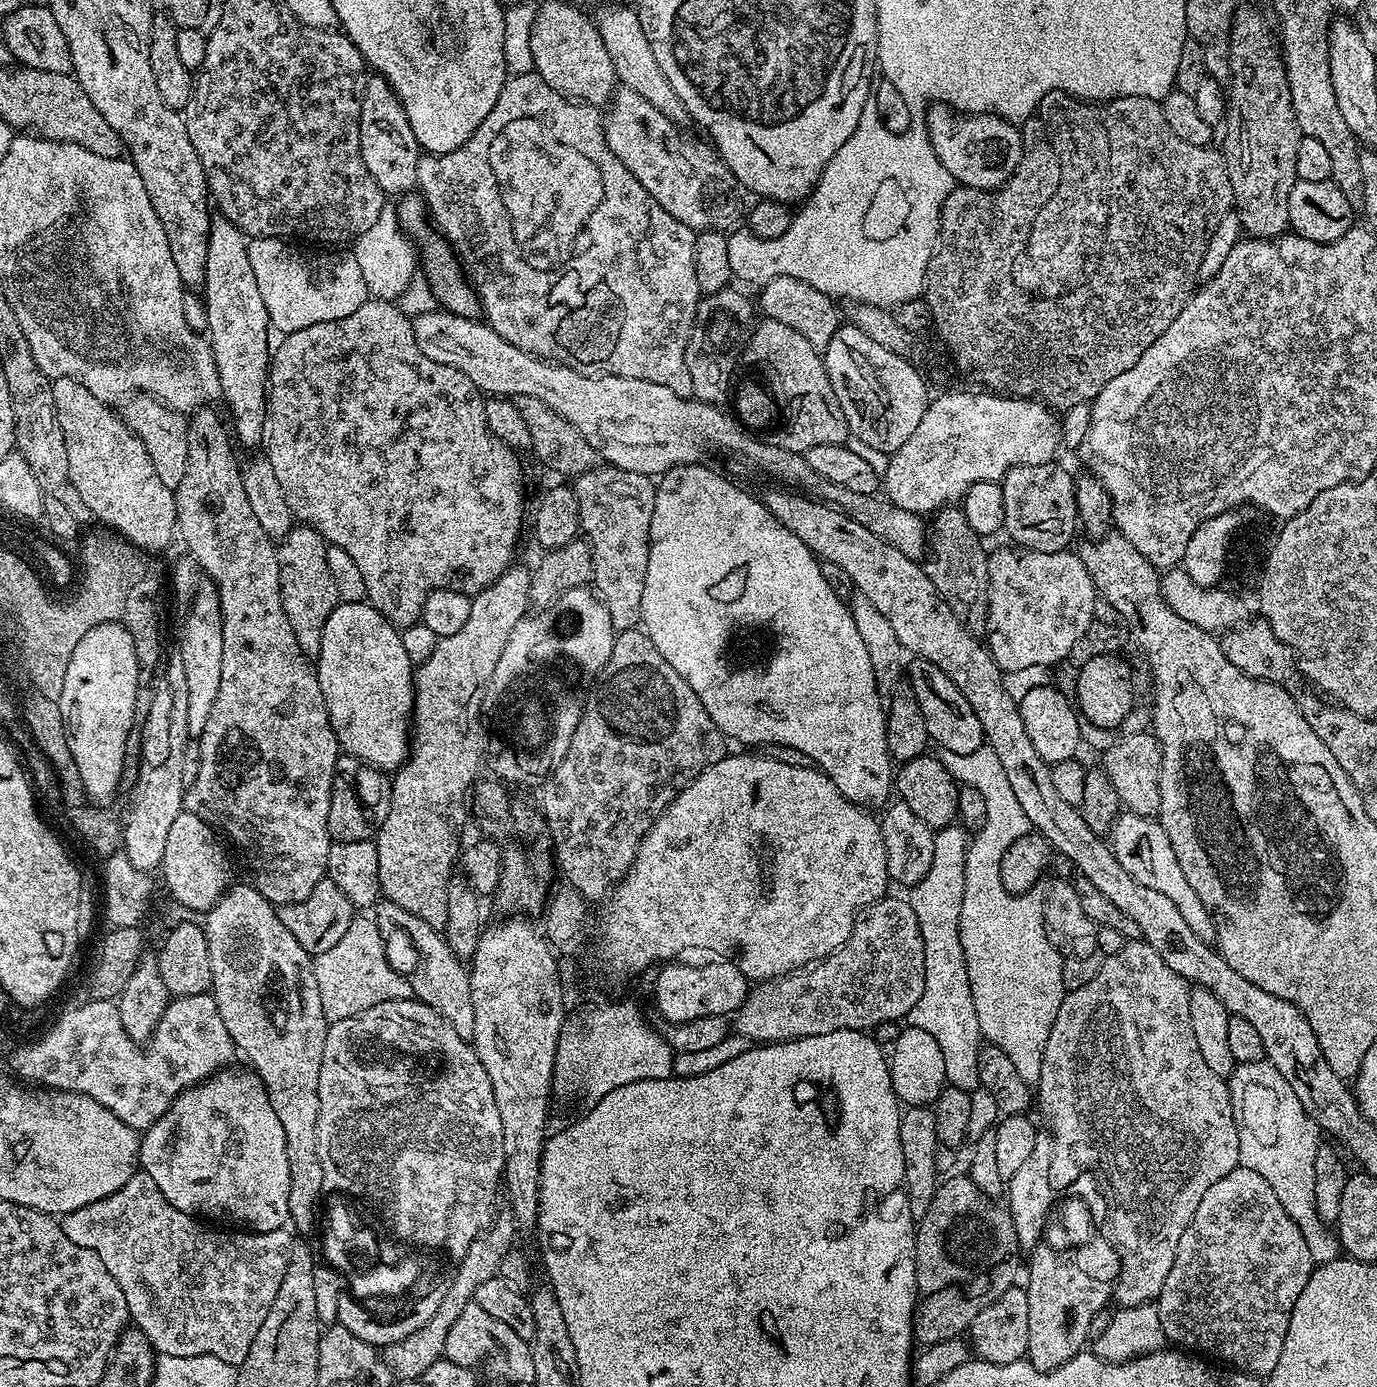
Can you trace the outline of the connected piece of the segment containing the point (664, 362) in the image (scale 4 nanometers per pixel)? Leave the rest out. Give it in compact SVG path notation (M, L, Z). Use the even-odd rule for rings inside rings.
M535 71L521 76L509 75L502 86L502 94L498 94L498 102L494 102L494 110L482 118L482 126L474 130L466 143L441 156L421 155L416 167L416 182L419 195L428 206L431 223L452 245L472 287L476 289L483 319L497 334L506 338L506 342L518 346L518 350L526 350L531 356L565 364L587 376L638 378L658 382L658 386L667 386L679 396L692 396L692 379L684 355L696 321L696 308L702 299L698 278L694 274L696 233L678 222L674 214L666 214L666 210L650 198L646 186L642 186L642 182L638 182L638 178L618 162L604 137L602 112L597 105L558 94L546 86ZM530 116L536 116L536 126L540 126L548 138L560 138L592 158L602 168L606 186L604 204L592 218L590 234L594 244L590 248L576 244L574 256L560 266L552 278L536 274L520 262L510 236L508 216L496 192L494 176L488 166L490 162L486 160L486 156L492 154L500 132L514 122L530 122Z

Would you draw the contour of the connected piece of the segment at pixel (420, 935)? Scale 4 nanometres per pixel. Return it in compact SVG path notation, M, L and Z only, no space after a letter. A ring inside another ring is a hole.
M391 902L377 903L374 908L374 919L385 948L392 948L392 928L408 928L408 932L412 932L412 940L416 940L416 944L420 944L420 948L424 948L424 968L428 968L428 971L422 975L423 987L432 991L423 993L424 1003L429 1004L435 1012L439 1012L451 1024L455 1024L462 1039L471 1041L474 1034L474 1003L471 1002L469 969L462 966L461 961L457 960L443 935L426 922L422 922L422 918L418 918L418 914L410 914L410 910ZM432 972L436 972L435 977L429 979Z

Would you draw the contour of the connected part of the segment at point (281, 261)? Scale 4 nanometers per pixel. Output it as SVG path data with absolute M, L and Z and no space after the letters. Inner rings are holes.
M258 236L249 239L248 257L250 267L254 269L254 278L258 281L258 291L262 293L262 302L266 302L266 314L269 325L280 334L294 330L306 330L306 326L315 326L317 322L334 322L354 314L358 306L370 299L366 282L362 282L362 269L351 254L344 250L316 250L320 252L303 252L295 248L295 243L279 236Z

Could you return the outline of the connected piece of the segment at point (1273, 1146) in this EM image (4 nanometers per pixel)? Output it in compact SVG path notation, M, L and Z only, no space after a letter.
M1266 1058L1237 1064L1227 1082L1238 1126L1240 1164L1270 1182L1270 1190L1274 1190L1278 1202L1282 1202L1282 1210L1286 1210L1298 1230L1302 1230L1313 1265L1337 1259L1342 1252L1340 1241L1320 1217L1314 1198L1314 1154L1322 1142L1321 1128L1302 1110L1302 1102L1298 1102L1294 1090L1290 1090L1290 1082L1286 1082Z

